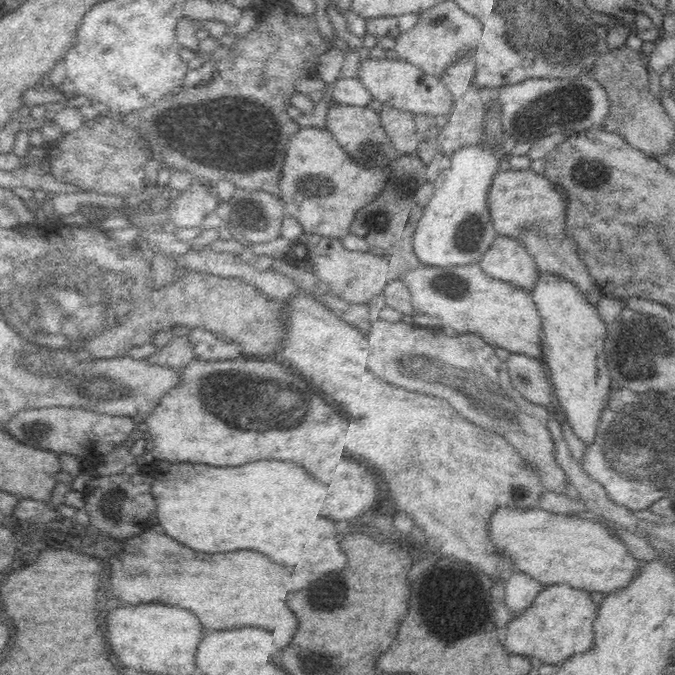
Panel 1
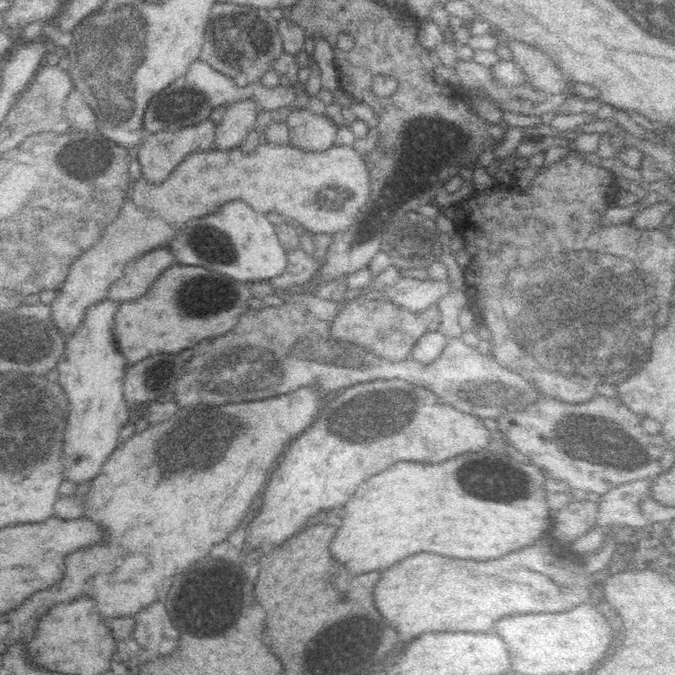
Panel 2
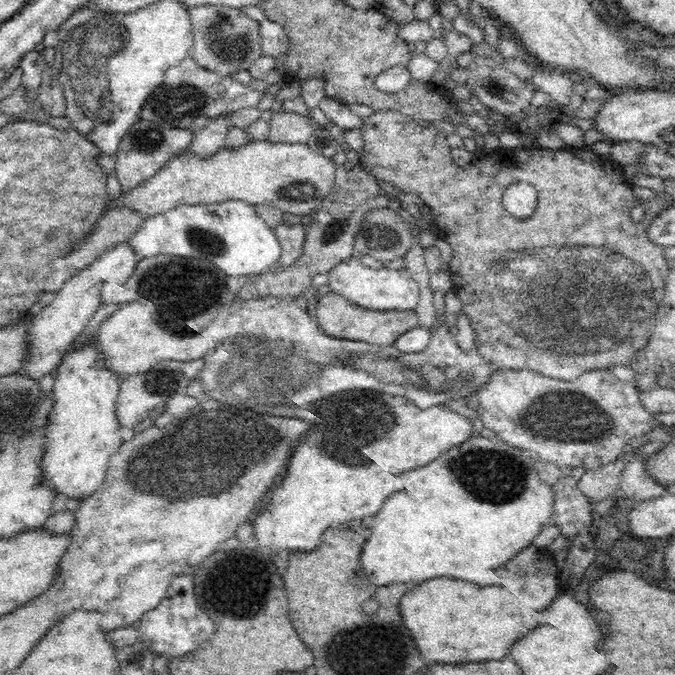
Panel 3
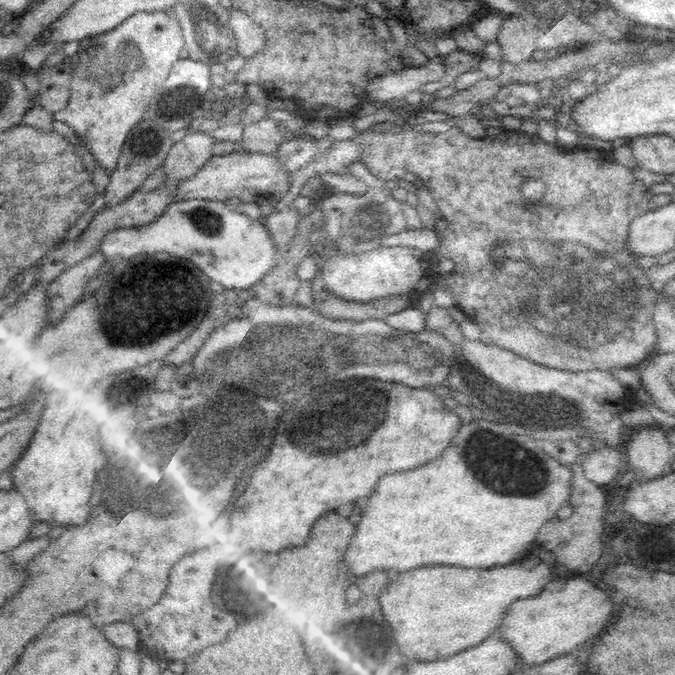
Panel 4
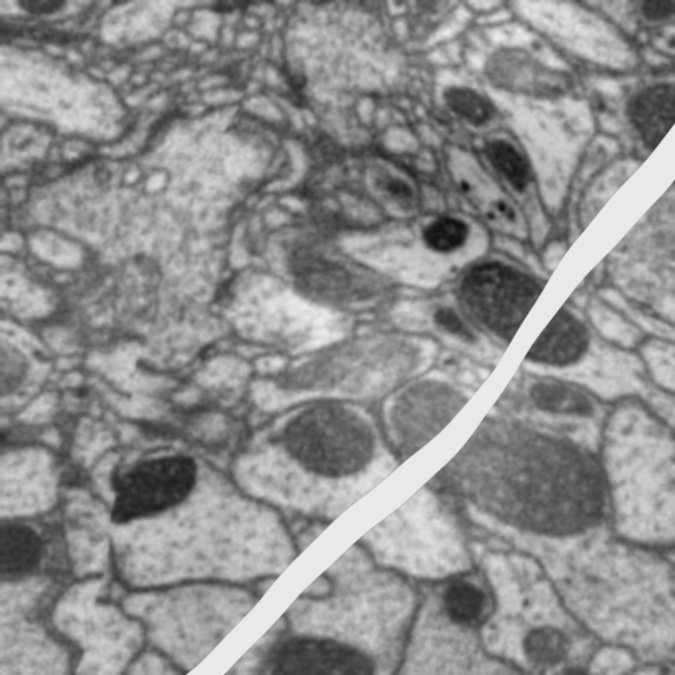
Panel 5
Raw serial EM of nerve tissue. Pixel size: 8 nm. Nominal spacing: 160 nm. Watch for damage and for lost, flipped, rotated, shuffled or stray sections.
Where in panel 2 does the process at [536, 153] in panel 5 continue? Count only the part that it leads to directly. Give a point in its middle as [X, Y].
[123, 54]

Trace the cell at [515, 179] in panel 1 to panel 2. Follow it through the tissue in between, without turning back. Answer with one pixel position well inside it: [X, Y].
[325, 193]

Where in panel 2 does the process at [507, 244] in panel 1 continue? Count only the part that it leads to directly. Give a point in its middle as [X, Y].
[138, 279]

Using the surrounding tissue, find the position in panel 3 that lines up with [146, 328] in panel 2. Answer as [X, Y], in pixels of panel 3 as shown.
[149, 333]

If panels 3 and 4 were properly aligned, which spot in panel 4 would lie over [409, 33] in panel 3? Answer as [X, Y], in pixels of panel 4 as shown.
[415, 43]

